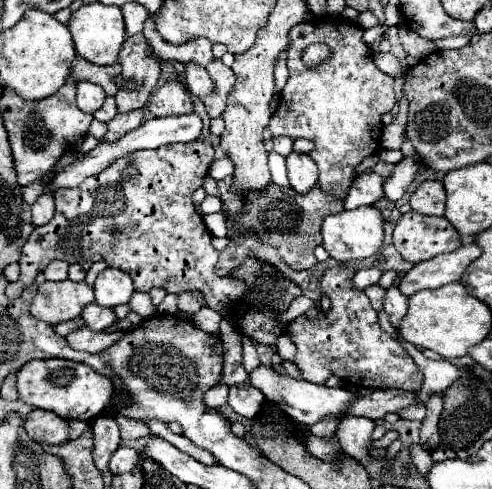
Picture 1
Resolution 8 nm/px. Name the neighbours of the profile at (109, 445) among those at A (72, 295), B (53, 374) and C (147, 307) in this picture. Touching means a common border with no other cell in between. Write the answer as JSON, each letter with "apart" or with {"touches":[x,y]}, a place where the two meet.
{"A":"apart","B":{"touches":[97,414]},"C":"apart"}

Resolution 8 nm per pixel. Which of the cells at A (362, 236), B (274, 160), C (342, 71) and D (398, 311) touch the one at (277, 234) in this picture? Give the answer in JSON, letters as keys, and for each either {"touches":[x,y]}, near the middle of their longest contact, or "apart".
{"A":{"touches":[323,220]},"B":{"touches":[279,186]},"C":{"touches":[329,194]},"D":"apart"}

